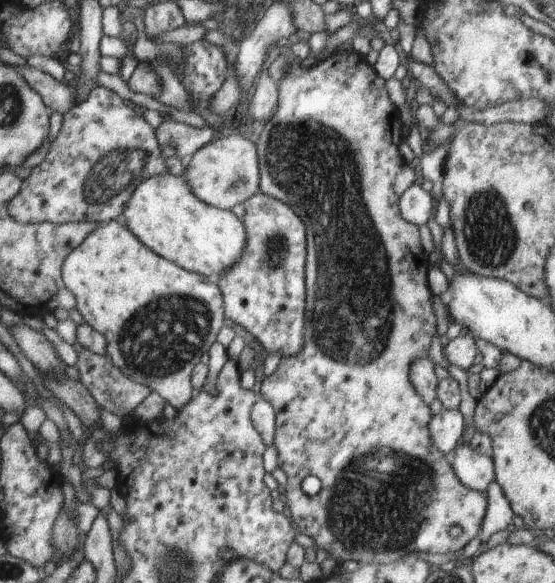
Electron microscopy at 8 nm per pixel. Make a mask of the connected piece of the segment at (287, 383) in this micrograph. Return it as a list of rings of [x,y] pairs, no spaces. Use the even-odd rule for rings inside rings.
[[[347,48],[331,52],[327,57],[308,69],[301,69],[300,62],[292,63],[290,69],[277,82],[278,100],[274,112],[260,129],[256,140],[256,152],[259,154],[260,193],[275,198],[285,205],[297,209],[297,217],[305,221],[305,233],[309,233],[309,261],[304,261],[304,284],[309,289],[309,301],[305,301],[305,337],[303,348],[294,356],[281,356],[276,370],[261,381],[260,397],[268,401],[273,408],[275,431],[272,444],[278,451],[278,464],[286,475],[285,504],[289,509],[289,517],[296,523],[300,533],[308,535],[315,541],[316,547],[325,549],[338,563],[353,559],[363,565],[381,565],[397,561],[410,553],[451,553],[462,547],[477,535],[481,519],[484,519],[487,509],[485,492],[469,489],[460,482],[452,465],[443,454],[432,444],[428,434],[428,421],[432,419],[429,406],[416,393],[409,372],[416,360],[426,357],[429,343],[435,335],[435,315],[431,309],[431,293],[427,289],[427,255],[419,243],[417,227],[406,222],[399,210],[399,199],[415,181],[415,173],[409,165],[405,165],[403,157],[395,149],[401,141],[401,121],[393,121],[395,109],[387,99],[383,89],[383,81],[373,73],[362,55],[357,55]],[[307,475],[315,475],[320,481],[320,489],[313,496],[307,496],[301,491],[301,481]],[[449,527],[459,527],[459,535],[451,535]]]

